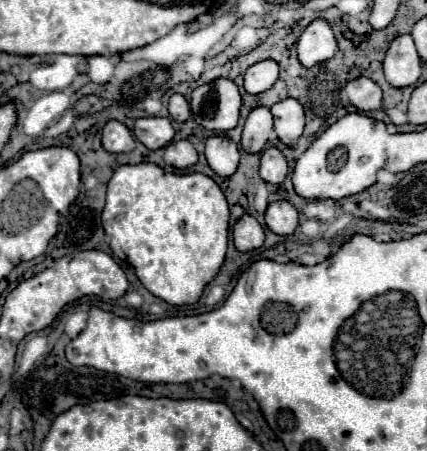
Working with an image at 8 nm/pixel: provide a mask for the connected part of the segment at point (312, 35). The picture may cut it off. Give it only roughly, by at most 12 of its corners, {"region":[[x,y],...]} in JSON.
{"region":[[325,19],[311,21],[297,41],[305,67],[331,59],[337,41]]}

